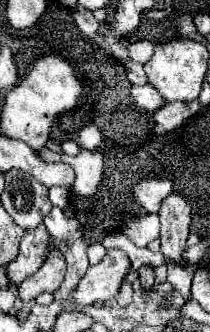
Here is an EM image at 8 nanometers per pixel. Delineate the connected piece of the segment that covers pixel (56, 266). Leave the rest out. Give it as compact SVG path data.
M51 244L41 268L33 276L25 278L21 282L21 286L17 288L17 292L19 292L21 300L27 302L31 298L37 298L43 292L55 292L61 286L63 276L65 276L63 252L57 248L57 244Z

